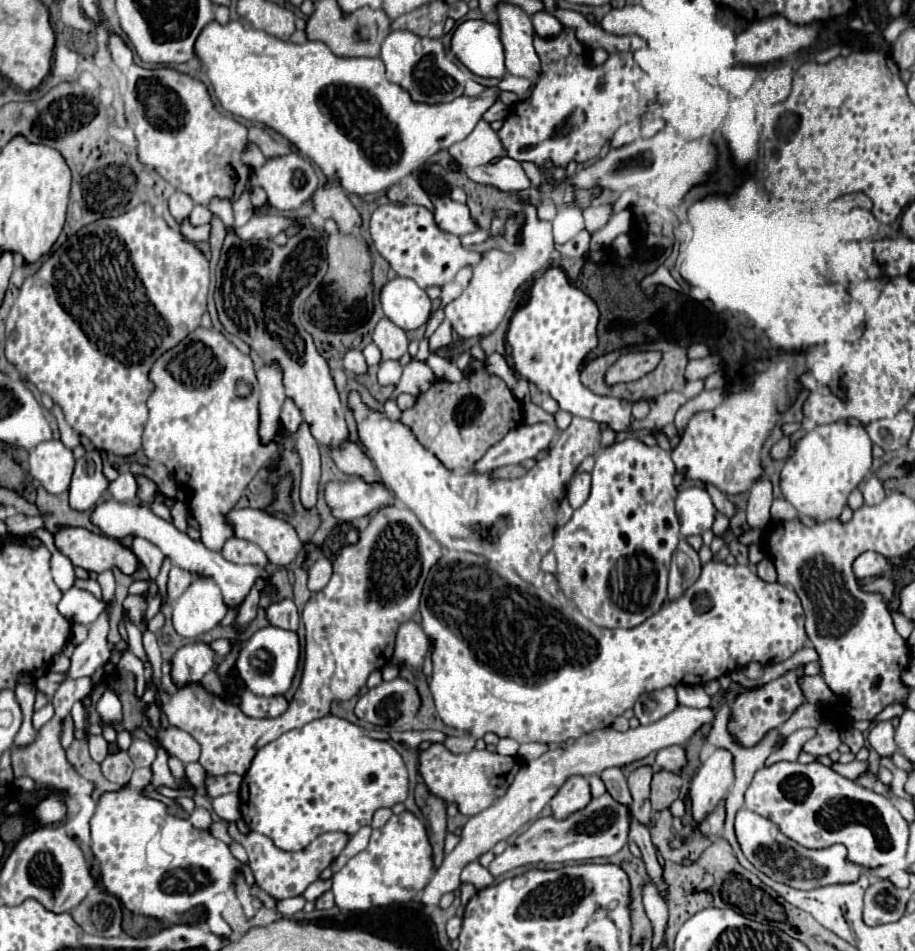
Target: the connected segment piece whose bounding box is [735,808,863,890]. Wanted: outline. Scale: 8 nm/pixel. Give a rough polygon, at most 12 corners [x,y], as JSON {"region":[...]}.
{"region":[[739,810],[745,858],[799,890],[855,882],[845,846],[807,850],[779,826]]}

